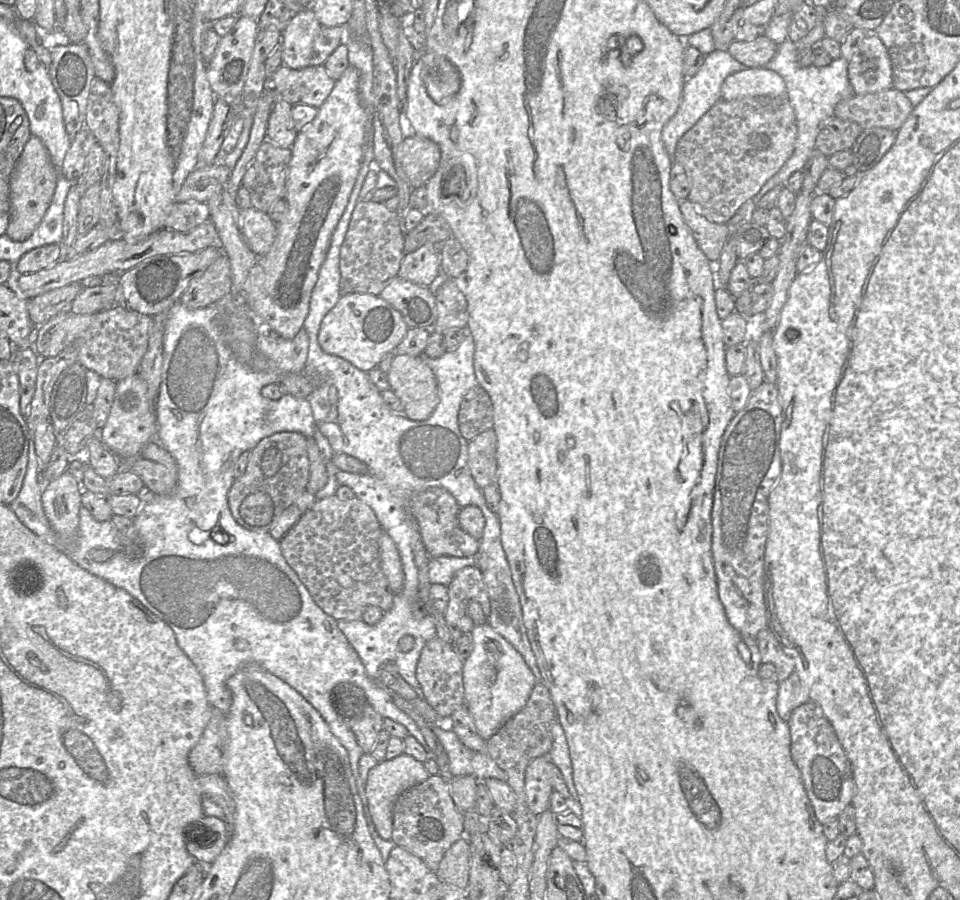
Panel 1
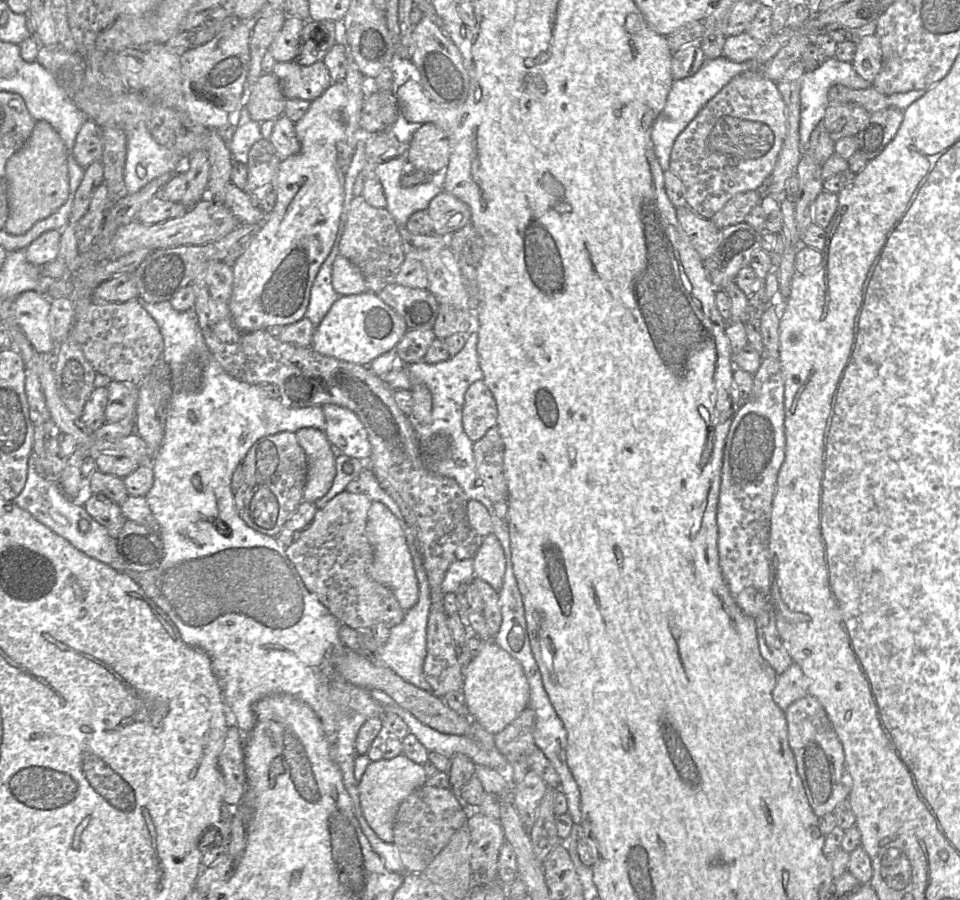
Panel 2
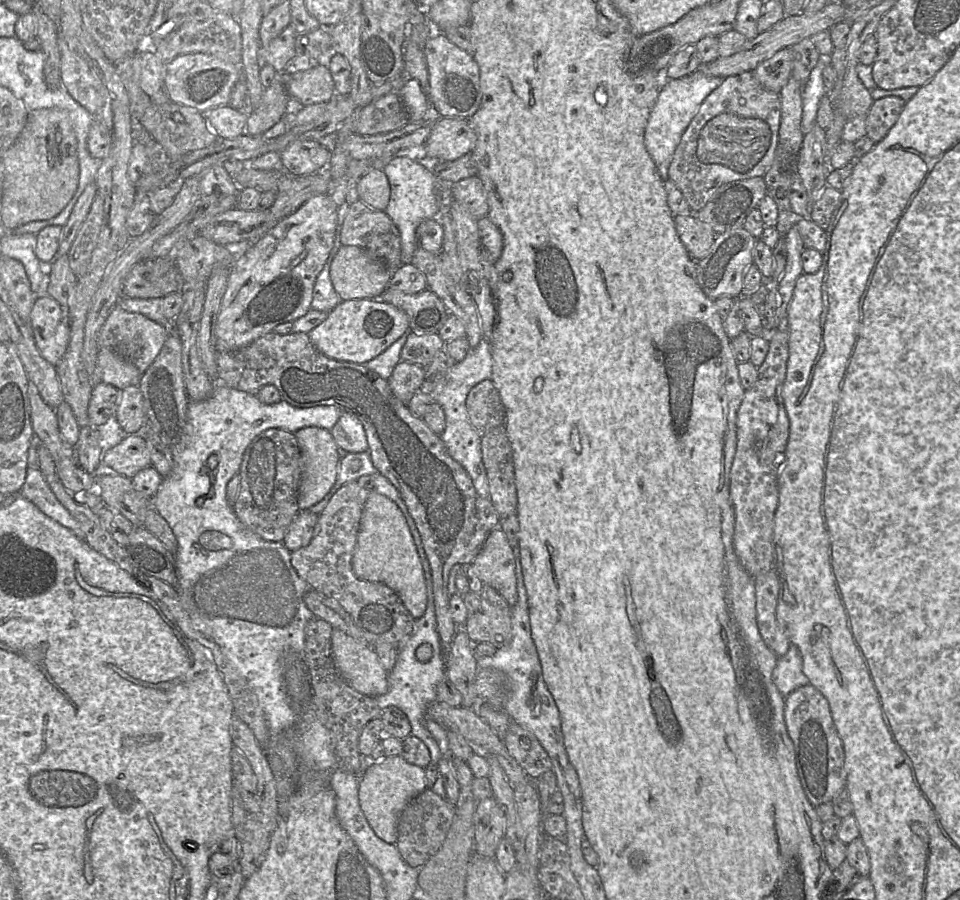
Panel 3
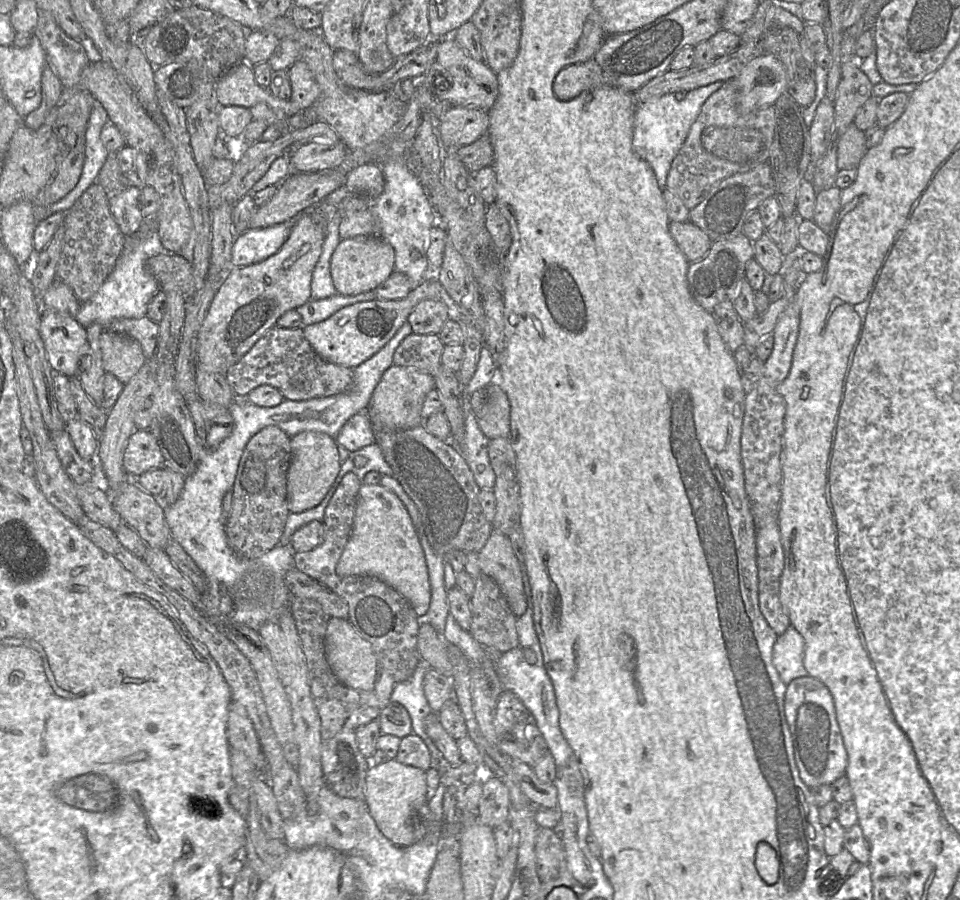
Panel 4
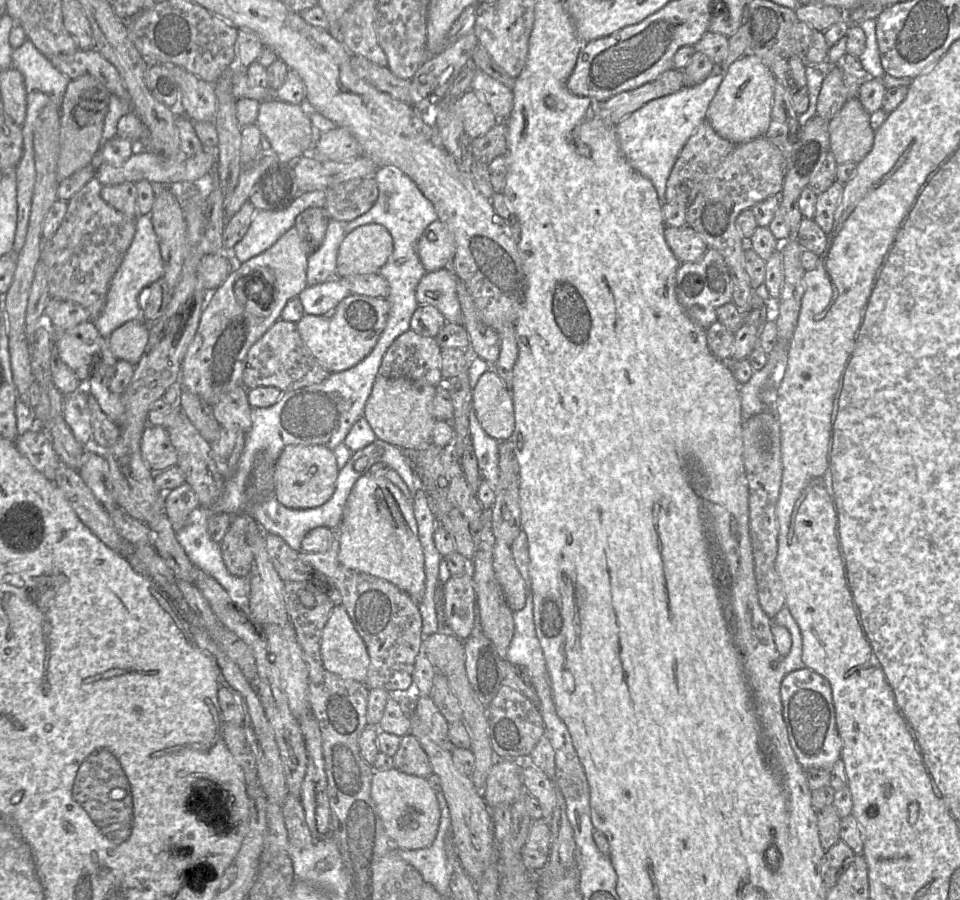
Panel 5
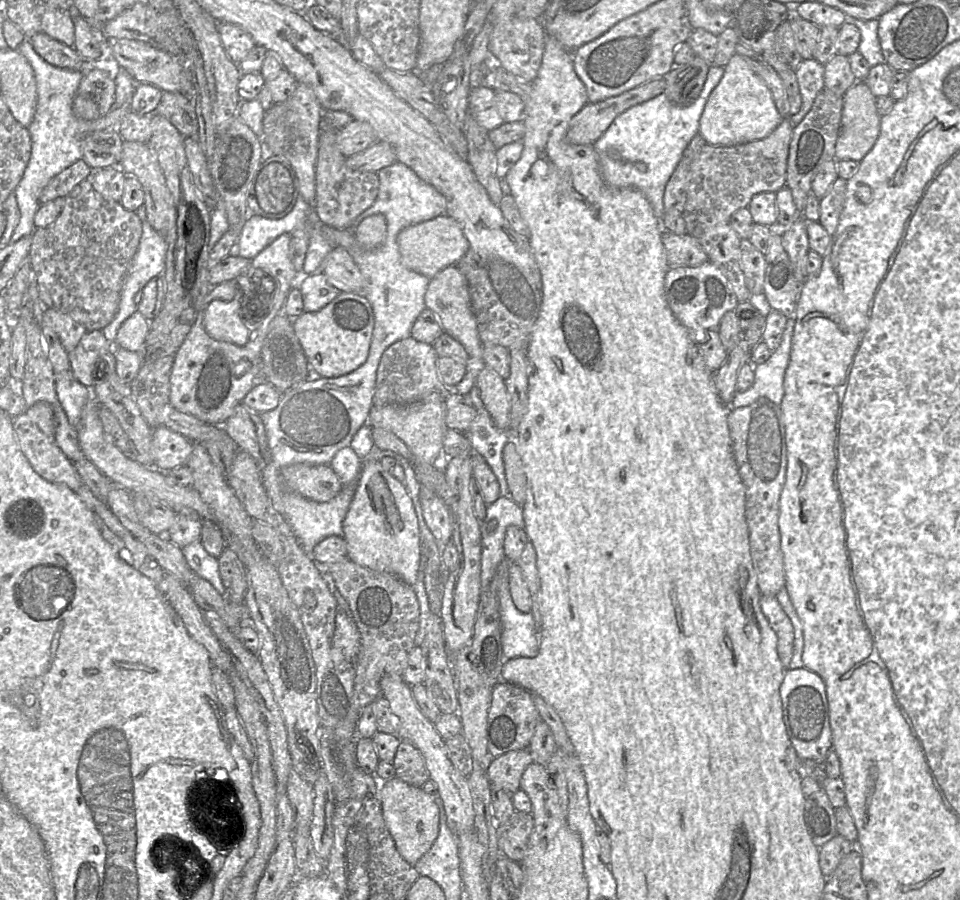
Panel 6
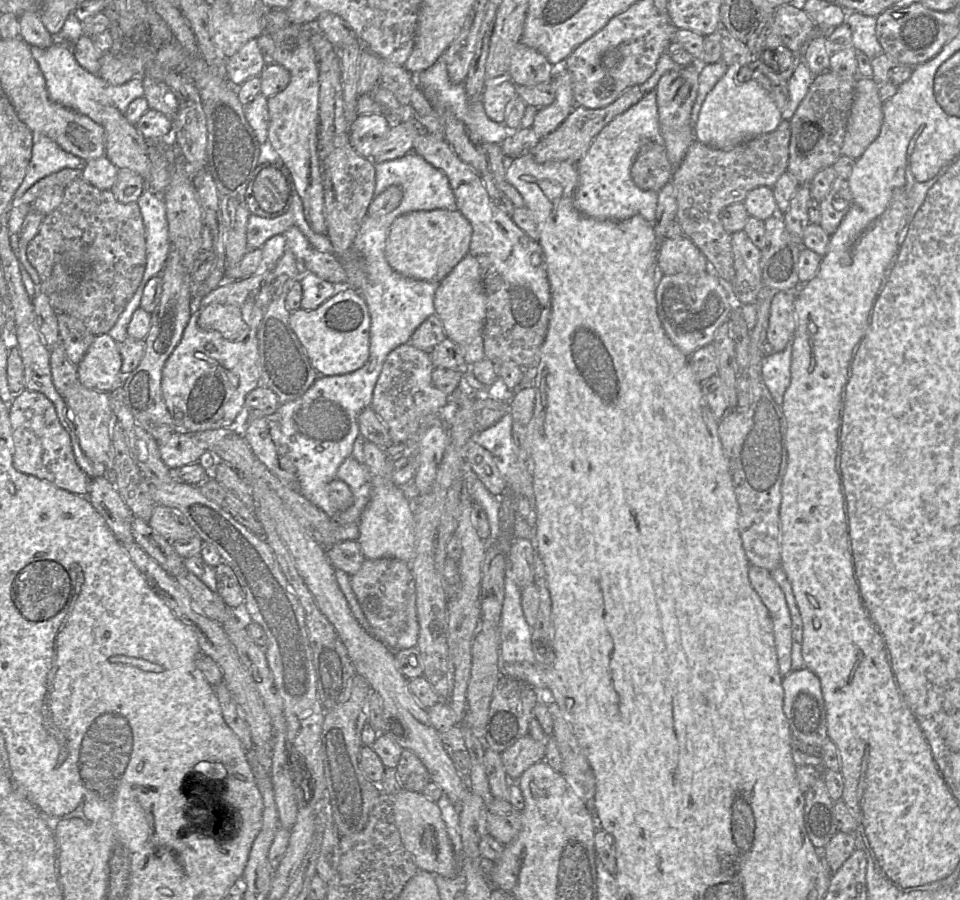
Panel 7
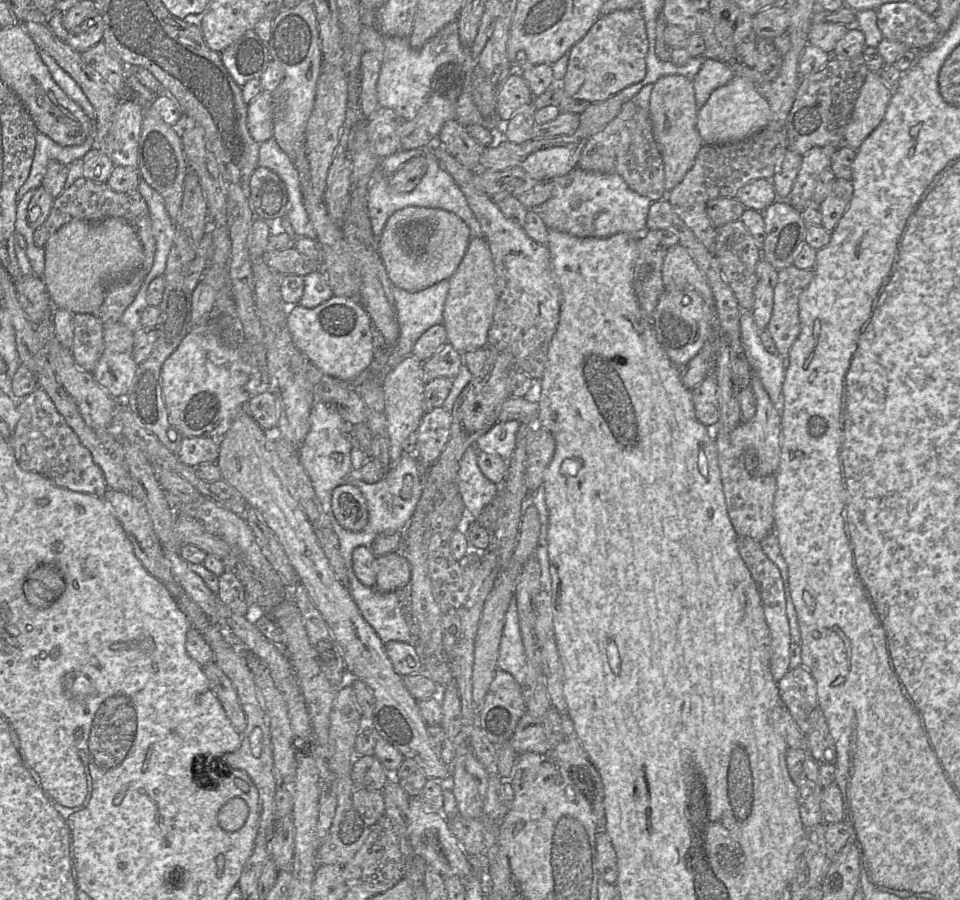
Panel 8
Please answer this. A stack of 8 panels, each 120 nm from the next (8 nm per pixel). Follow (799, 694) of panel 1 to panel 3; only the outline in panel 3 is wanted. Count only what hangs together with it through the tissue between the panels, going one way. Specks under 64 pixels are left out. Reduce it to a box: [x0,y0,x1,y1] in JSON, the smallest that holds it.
[773,643,808,697]

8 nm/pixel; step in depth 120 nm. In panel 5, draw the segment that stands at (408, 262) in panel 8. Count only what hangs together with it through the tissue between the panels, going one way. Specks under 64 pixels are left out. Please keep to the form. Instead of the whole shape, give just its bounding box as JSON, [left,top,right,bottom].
[417,219,455,272]

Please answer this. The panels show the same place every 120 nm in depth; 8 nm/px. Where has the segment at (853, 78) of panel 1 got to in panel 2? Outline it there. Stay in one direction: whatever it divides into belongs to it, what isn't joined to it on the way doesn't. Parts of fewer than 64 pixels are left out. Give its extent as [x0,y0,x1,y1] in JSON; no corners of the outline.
[852,34,882,81]

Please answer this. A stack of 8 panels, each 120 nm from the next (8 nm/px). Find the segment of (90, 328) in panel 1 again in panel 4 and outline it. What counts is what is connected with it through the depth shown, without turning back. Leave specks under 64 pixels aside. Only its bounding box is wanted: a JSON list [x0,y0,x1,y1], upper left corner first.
[105,316,159,359]

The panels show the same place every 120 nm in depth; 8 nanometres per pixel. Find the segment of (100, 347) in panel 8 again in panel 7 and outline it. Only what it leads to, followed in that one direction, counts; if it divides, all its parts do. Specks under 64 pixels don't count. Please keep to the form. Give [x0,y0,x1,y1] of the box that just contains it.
[57,313,94,365]

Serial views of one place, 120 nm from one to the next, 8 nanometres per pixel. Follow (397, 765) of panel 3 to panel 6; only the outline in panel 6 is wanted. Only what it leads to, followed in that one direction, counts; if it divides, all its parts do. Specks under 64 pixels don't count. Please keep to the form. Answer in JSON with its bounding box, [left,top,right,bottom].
[380,777,439,866]

